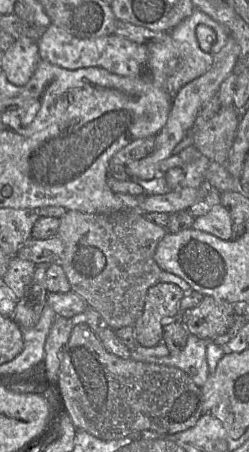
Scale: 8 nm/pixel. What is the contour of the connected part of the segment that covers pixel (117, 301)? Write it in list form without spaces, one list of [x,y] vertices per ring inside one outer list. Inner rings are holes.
[[[122,210],[110,214],[87,214],[78,211],[67,211],[61,218],[59,218],[60,226],[57,236],[62,240],[64,244],[64,253],[59,264],[66,274],[66,277],[70,283],[71,291],[82,297],[87,302],[89,307],[95,309],[107,322],[108,327],[112,328],[113,330],[117,330],[126,326],[134,326],[144,311],[148,289],[160,282],[159,275],[162,269],[156,263],[154,254],[158,243],[168,233],[168,231],[165,227],[158,226],[146,220],[144,214],[146,213],[142,213],[137,210]]]

